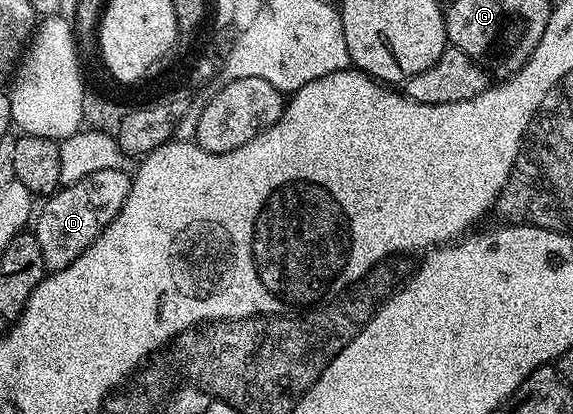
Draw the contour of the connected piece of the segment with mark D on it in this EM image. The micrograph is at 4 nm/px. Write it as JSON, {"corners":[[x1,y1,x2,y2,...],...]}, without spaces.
{"corners":[[104,168,101,172,92,172,85,180,77,180,77,184,60,185,54,194,46,199,43,211,38,211,33,222,33,233,37,244,41,244,41,256,45,260,48,271,69,268,83,252,88,250,101,236,103,229,121,212,125,200,131,191,132,175,126,169]]}

